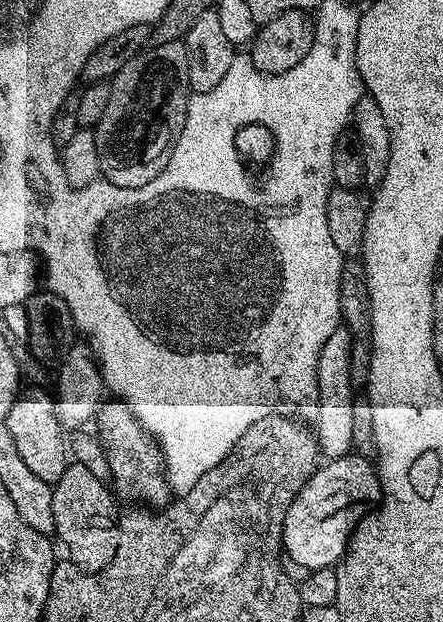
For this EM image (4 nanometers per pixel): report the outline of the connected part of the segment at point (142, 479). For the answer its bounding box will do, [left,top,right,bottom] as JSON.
[97,403,173,510]

